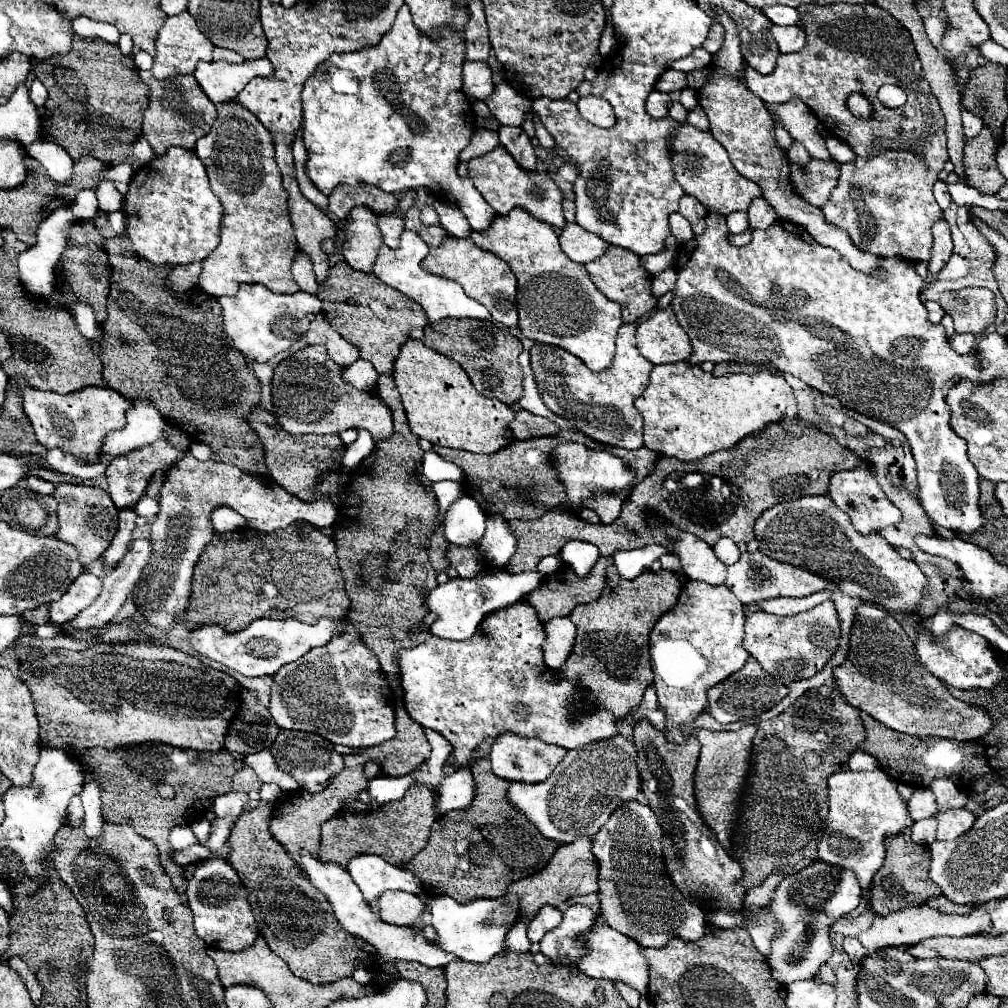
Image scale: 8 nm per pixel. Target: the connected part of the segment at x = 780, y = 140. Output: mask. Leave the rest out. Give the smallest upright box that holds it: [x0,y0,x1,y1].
[774,123,790,153]

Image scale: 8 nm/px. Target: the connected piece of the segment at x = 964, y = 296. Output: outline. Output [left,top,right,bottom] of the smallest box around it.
[940,289,996,333]

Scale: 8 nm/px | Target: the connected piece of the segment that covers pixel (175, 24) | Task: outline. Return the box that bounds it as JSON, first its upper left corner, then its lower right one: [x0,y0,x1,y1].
[152,11,214,79]

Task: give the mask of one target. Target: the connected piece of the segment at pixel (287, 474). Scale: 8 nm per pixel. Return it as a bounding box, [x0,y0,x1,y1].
[246,407,344,501]

